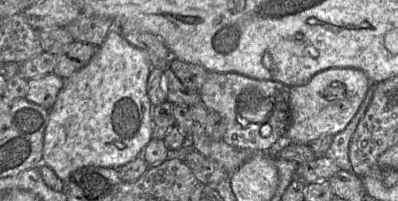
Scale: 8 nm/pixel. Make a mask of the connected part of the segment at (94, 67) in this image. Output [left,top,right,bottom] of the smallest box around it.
[42,28,152,181]

